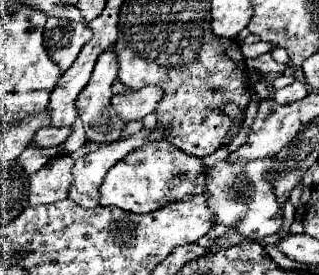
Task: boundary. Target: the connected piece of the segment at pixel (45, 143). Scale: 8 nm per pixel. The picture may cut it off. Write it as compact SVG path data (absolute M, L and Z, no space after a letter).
M73 125L69 127L43 127L35 133L31 145L37 147L57 147L73 133Z

